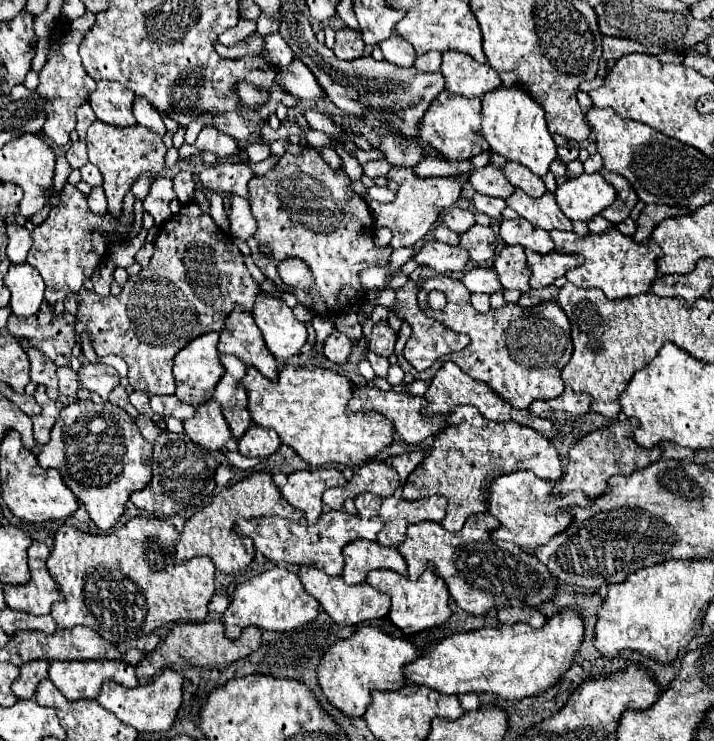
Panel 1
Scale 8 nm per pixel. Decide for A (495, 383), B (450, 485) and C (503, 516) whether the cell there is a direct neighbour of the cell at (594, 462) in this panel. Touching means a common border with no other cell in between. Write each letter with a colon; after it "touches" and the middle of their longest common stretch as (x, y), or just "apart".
A: apart
B: touches (561, 476)
C: touches (551, 489)

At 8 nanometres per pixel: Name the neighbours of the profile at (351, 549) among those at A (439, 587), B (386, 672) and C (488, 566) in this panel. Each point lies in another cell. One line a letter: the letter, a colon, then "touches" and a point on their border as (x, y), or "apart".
A: touches (386, 569)
B: apart
C: touches (404, 560)

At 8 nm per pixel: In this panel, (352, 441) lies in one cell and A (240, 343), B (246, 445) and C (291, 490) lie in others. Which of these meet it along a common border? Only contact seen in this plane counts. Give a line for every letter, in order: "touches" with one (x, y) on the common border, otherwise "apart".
A: touches (262, 373)
B: touches (269, 427)
C: touches (321, 466)

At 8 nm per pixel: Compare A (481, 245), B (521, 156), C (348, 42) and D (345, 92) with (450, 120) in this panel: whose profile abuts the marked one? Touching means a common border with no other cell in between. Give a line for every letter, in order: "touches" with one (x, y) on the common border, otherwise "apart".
A: apart
B: touches (481, 124)
C: apart
D: touches (427, 109)

